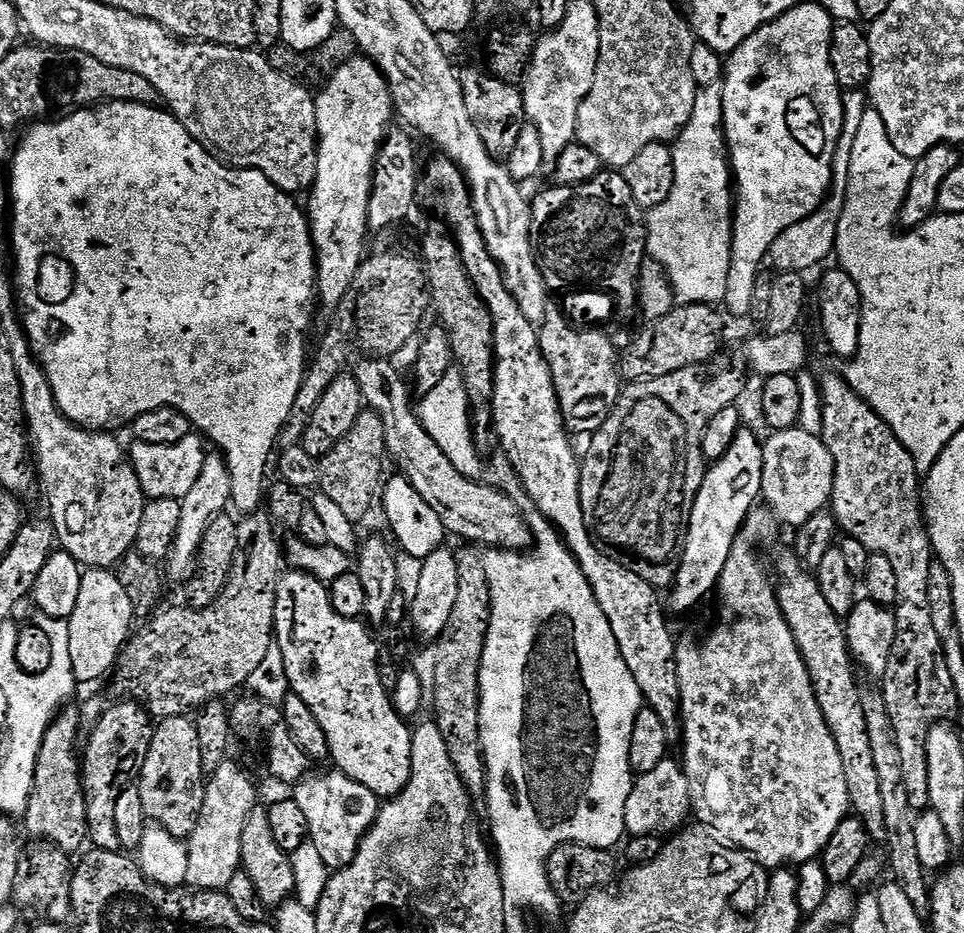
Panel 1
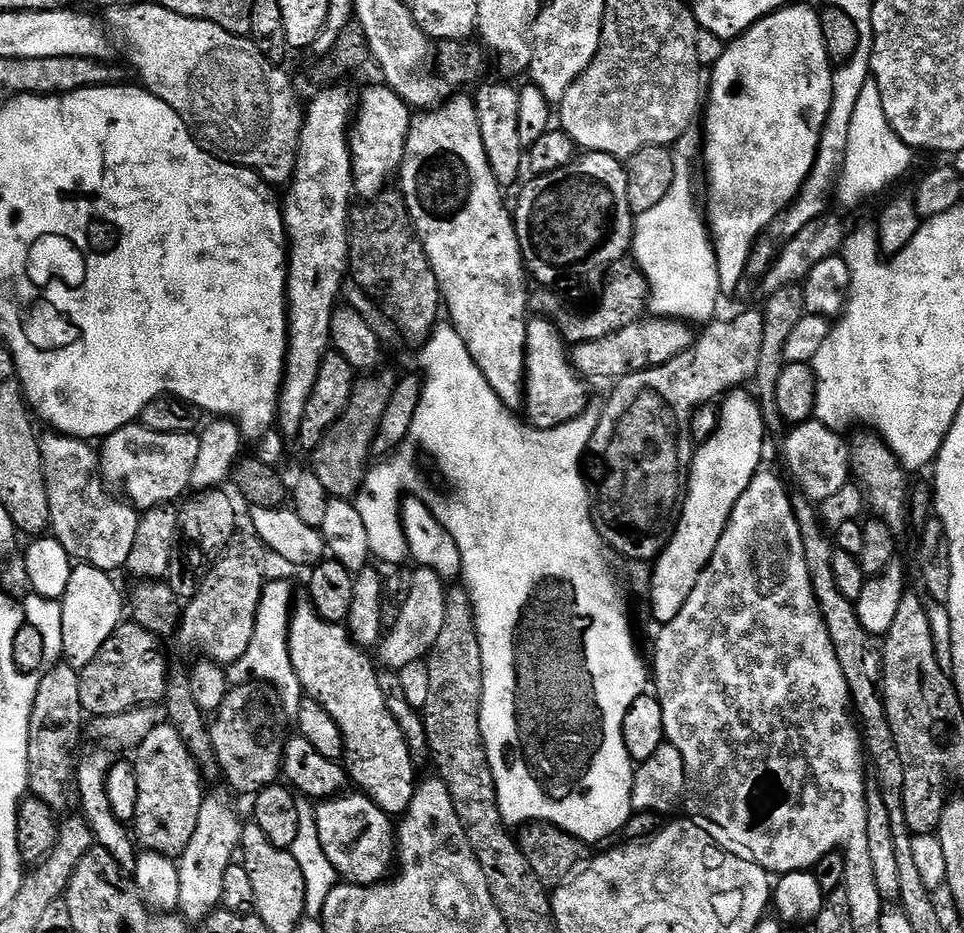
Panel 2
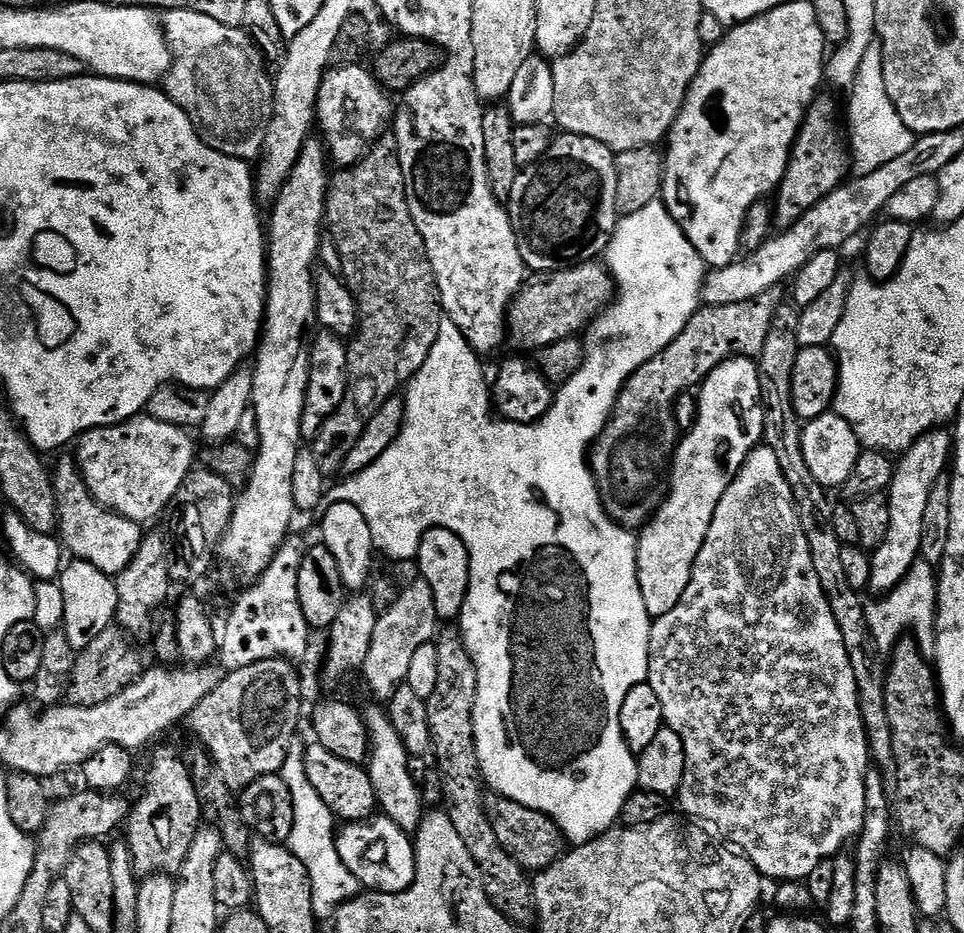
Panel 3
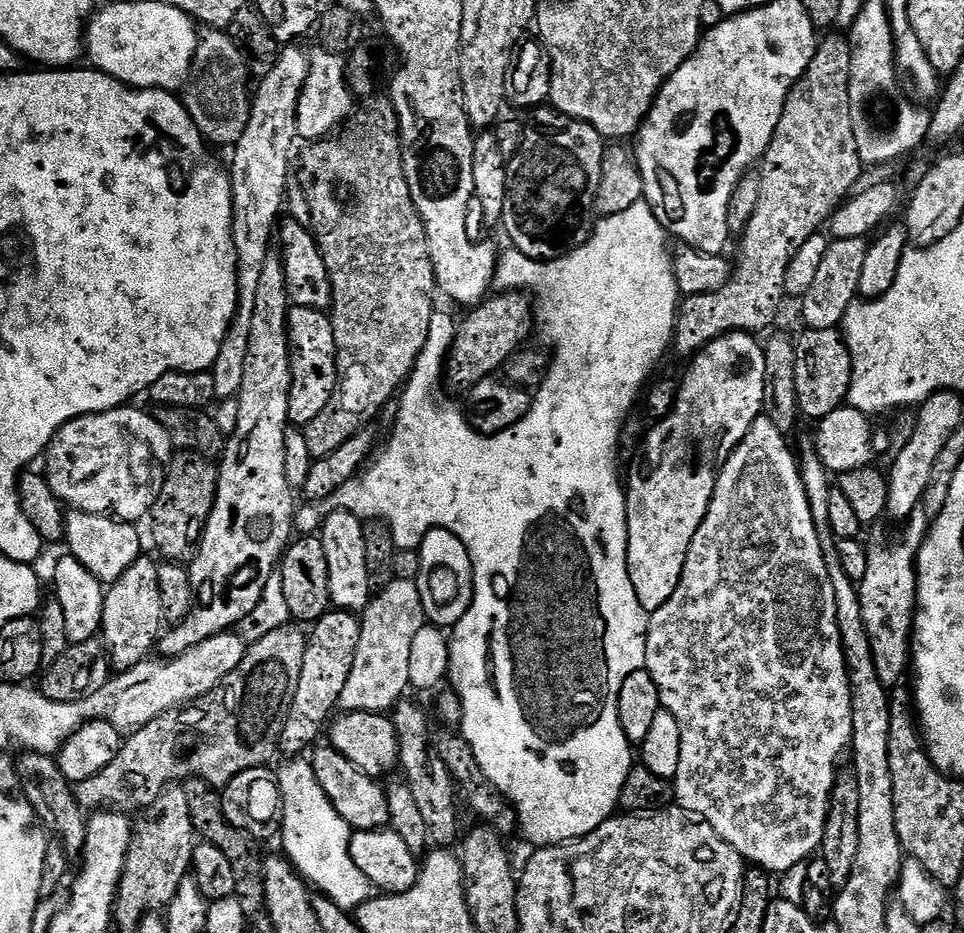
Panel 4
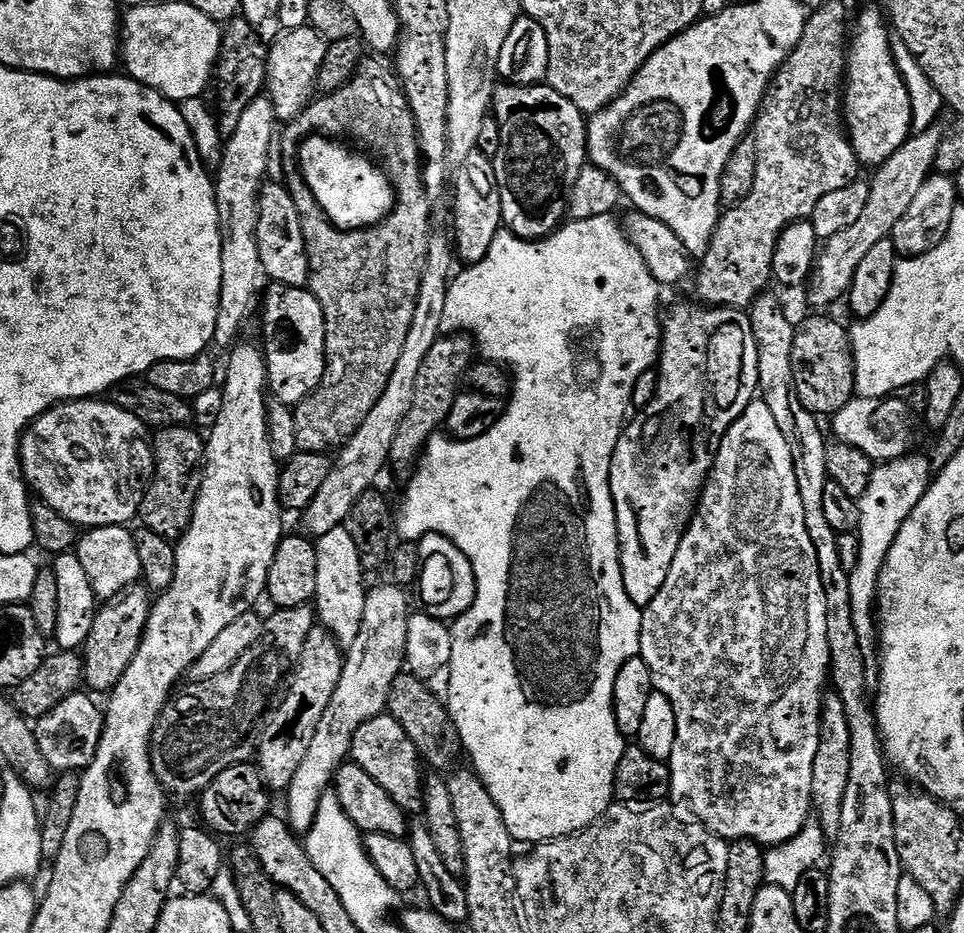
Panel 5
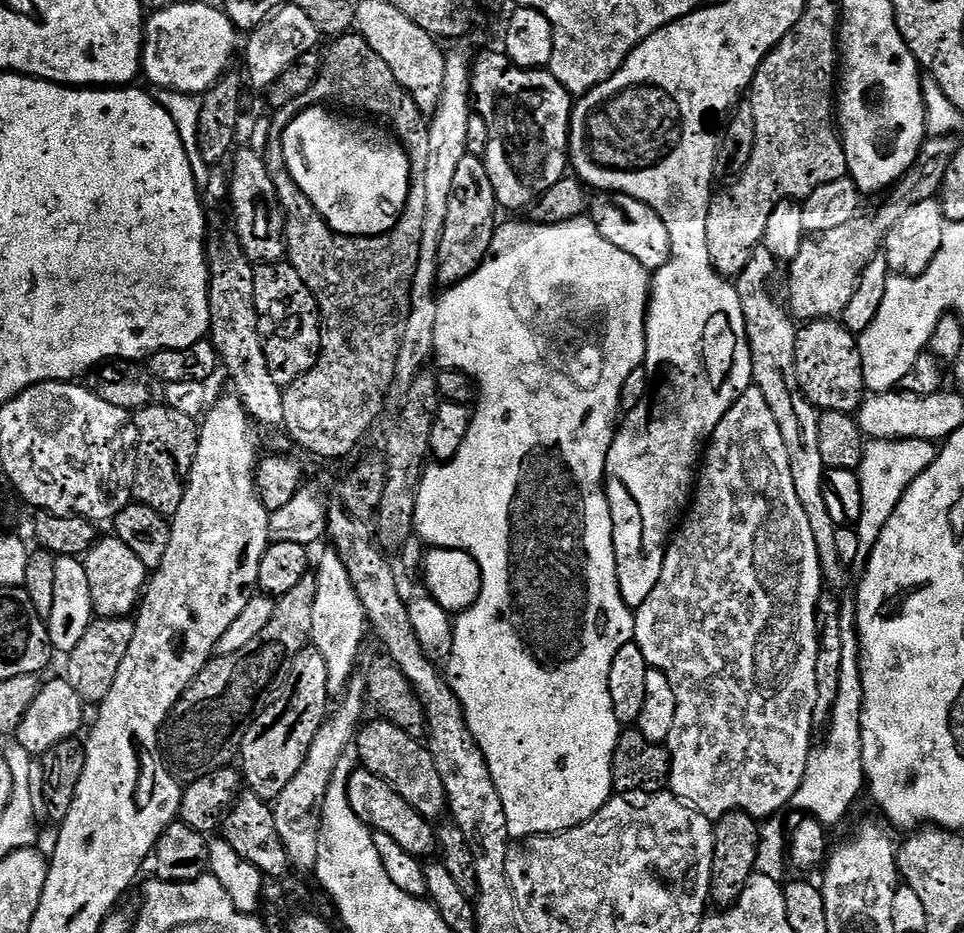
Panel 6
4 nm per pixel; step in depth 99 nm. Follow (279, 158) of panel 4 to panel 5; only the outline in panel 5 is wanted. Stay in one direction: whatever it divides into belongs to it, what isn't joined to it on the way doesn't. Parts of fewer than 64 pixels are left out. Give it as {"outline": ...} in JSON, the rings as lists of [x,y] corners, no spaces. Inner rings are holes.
{"outline":[[[267,95],[246,106],[246,114],[238,121],[238,130],[227,137],[224,155],[220,158],[215,173],[218,218],[222,230],[222,294],[218,298],[218,322],[212,335],[215,347],[231,350],[241,339],[240,331],[252,316],[252,311],[262,304],[262,293],[266,288],[266,277],[262,260],[258,258],[258,202],[260,189],[266,183],[268,155],[274,152],[274,137],[278,132],[275,107]]]}

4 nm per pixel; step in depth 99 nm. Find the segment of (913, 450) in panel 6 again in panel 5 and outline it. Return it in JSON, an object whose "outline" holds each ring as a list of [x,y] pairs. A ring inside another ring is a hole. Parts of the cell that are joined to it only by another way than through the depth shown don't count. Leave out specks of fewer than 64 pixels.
{"outline":[[[909,454],[897,460],[885,461],[875,467],[868,488],[857,499],[860,518],[856,531],[858,538],[858,560],[849,571],[851,609],[854,610],[854,622],[858,626],[859,638],[864,643],[875,645],[878,628],[875,610],[879,597],[879,585],[888,560],[889,550],[896,540],[898,530],[906,518],[913,512],[934,478],[934,469],[925,455]]]}

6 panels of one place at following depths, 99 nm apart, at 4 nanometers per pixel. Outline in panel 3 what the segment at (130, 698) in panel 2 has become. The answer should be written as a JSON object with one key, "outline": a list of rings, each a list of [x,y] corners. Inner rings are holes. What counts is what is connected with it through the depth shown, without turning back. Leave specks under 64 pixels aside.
{"outline":[[[113,626],[102,630],[102,634],[98,634],[98,638],[90,642],[90,646],[79,649],[72,674],[67,679],[67,703],[98,706],[126,690],[126,686],[139,678],[141,672],[145,671],[146,663],[144,664],[139,650],[131,643],[135,644],[123,628]]]}

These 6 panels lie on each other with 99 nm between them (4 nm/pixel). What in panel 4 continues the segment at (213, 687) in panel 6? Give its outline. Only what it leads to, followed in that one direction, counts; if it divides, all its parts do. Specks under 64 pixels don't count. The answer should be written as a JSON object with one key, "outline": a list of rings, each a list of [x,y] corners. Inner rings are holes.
{"outline":[[[292,622],[284,624],[280,629],[271,631],[270,634],[266,634],[260,641],[249,643],[242,662],[238,662],[238,670],[231,672],[217,688],[210,690],[210,694],[206,694],[201,700],[193,700],[191,704],[179,710],[173,710],[162,714],[158,718],[154,718],[154,722],[150,722],[144,728],[136,729],[121,743],[118,758],[114,758],[114,762],[110,762],[110,766],[106,766],[106,770],[94,774],[94,778],[86,778],[86,782],[75,785],[74,791],[77,803],[84,810],[89,810],[89,808],[92,808],[91,810],[116,809],[128,814],[136,814],[143,809],[149,808],[164,793],[164,789],[179,785],[183,781],[205,780],[210,782],[213,788],[223,790],[236,775],[242,774],[243,771],[271,765],[271,760],[278,756],[282,726],[290,714],[290,706],[294,702],[294,694],[298,694],[298,678],[302,678],[302,658],[306,658],[307,645],[308,636],[305,629]]]}

